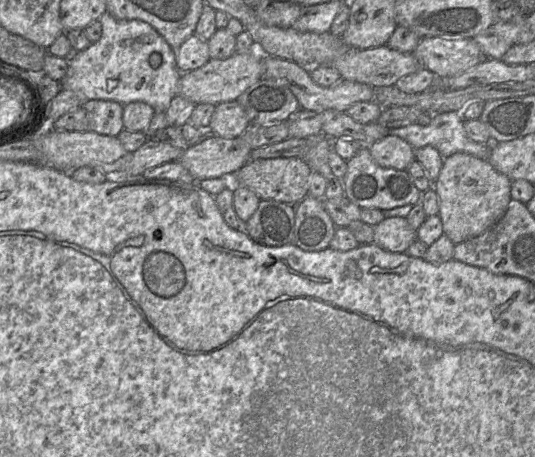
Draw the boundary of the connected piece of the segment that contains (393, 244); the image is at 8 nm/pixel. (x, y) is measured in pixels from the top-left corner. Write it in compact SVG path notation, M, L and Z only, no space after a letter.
M405 217L386 218L374 226L373 243L390 252L406 252L416 239L417 231Z

